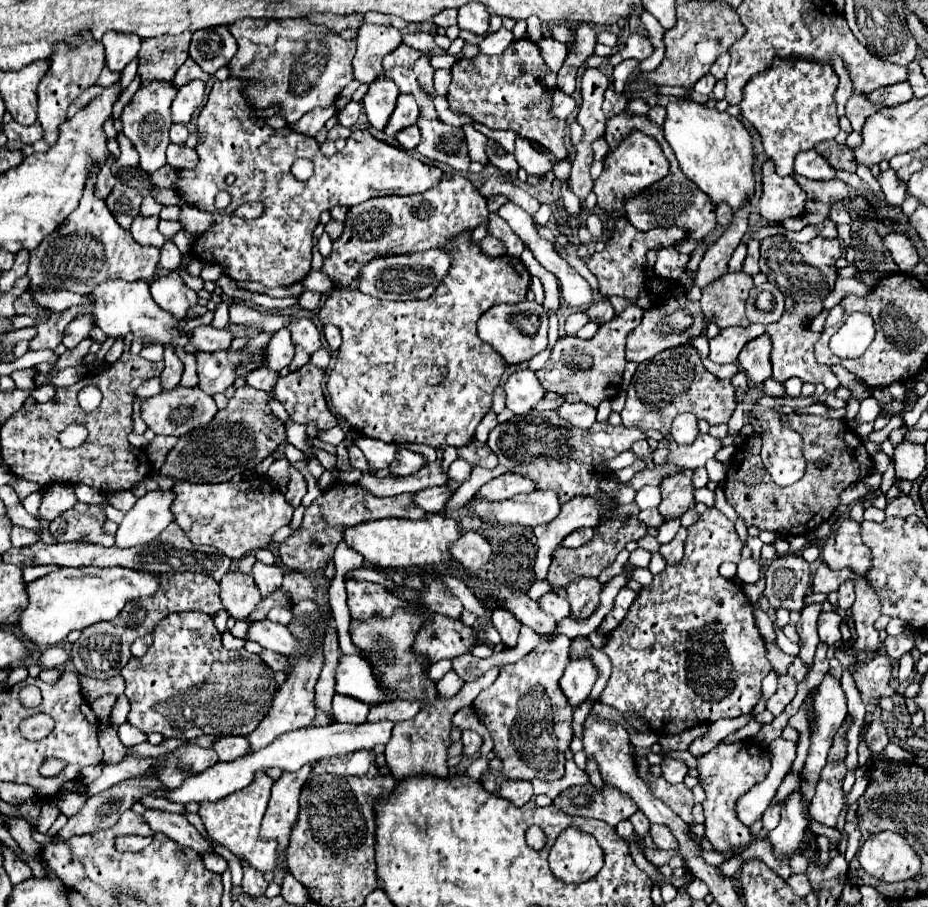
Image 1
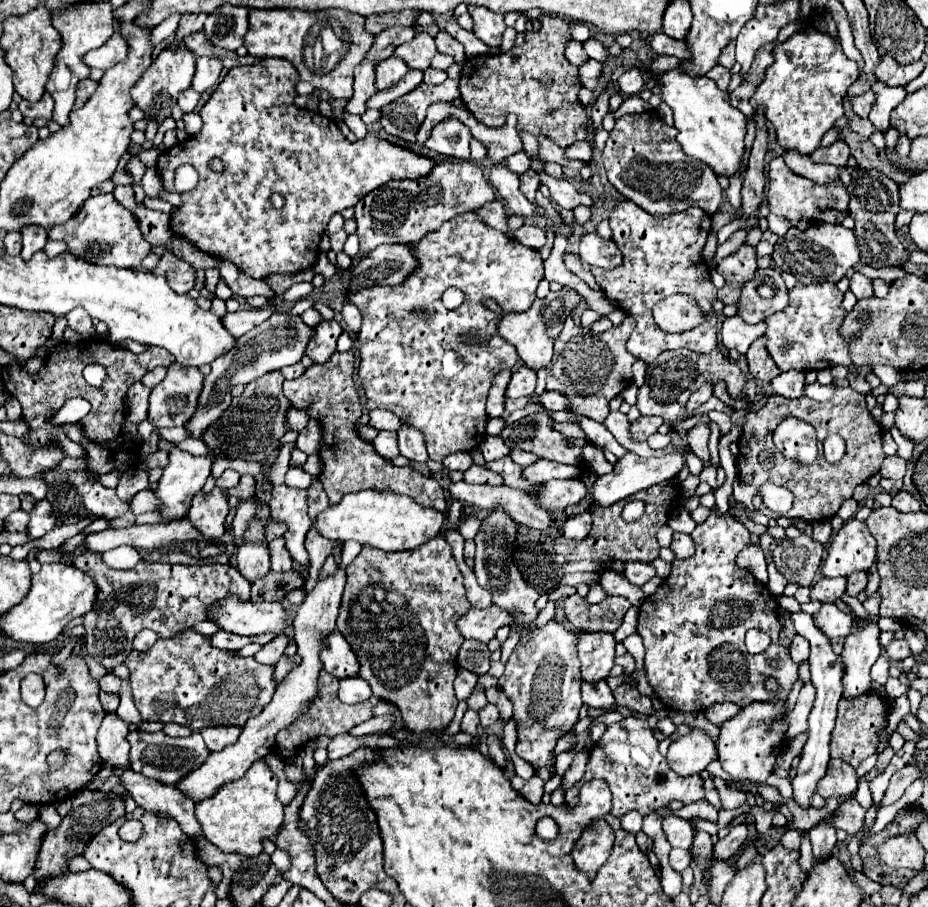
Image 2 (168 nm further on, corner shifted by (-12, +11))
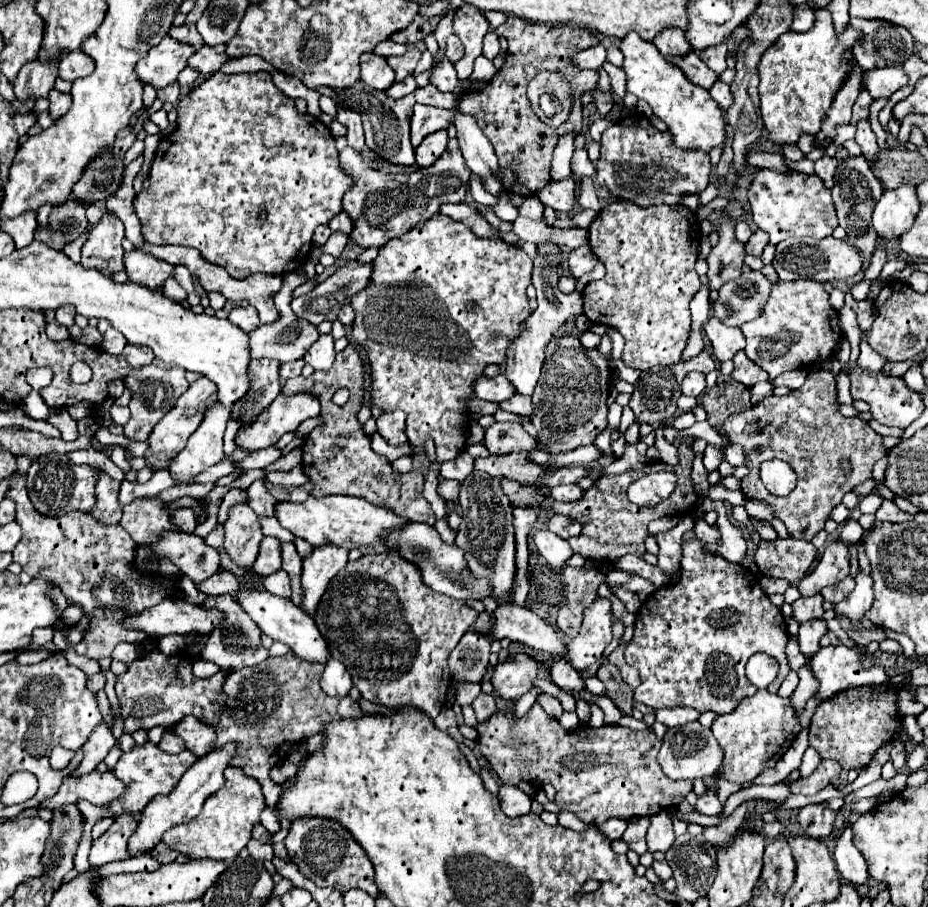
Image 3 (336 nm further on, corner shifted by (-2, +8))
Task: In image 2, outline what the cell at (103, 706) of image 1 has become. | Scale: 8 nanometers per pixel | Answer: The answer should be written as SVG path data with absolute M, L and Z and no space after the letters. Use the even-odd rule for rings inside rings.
M106 674L106 676L102 676L100 678L100 688L104 690L104 692L118 692L120 690L120 678L118 676L114 676L114 674Z

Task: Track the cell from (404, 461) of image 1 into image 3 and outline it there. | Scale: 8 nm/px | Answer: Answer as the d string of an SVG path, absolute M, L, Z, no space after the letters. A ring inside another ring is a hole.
M392 411L392 413L382 413L376 419L378 425L378 433L390 443L390 445L404 445L406 433L404 433L404 421L406 421L406 413L404 411Z

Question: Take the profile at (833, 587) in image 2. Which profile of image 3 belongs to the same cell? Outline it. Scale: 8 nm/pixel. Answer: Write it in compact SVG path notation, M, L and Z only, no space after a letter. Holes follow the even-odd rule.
M814 595L814 597L800 597L798 601L792 603L792 617L802 623L806 619L816 619L822 617L824 609L822 609L822 595Z

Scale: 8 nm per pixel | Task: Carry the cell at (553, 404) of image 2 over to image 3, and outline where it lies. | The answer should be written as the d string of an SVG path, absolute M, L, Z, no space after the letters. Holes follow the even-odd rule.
M514 395L506 401L502 401L500 407L504 411L518 413L518 415L532 415L534 413L534 403L532 403L532 397L528 397L528 395Z

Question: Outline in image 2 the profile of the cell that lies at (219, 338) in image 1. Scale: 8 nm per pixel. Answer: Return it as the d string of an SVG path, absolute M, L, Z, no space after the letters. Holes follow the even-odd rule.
M268 298L268 308L238 310L234 314L226 314L222 320L224 320L224 326L232 332L232 336L240 338L242 334L246 334L248 330L252 330L254 326L262 324L264 320L268 320L272 314L274 314L274 300Z

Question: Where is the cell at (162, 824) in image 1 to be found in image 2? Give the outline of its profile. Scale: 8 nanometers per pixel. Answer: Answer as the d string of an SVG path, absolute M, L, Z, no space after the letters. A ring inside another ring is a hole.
M124 770L120 774L120 780L126 792L140 808L150 812L170 814L176 822L180 822L182 830L190 838L200 838L200 826L196 824L196 818L194 818L194 804L192 800L184 800L184 796L176 792L176 788L164 786L158 780L150 780L132 770Z

